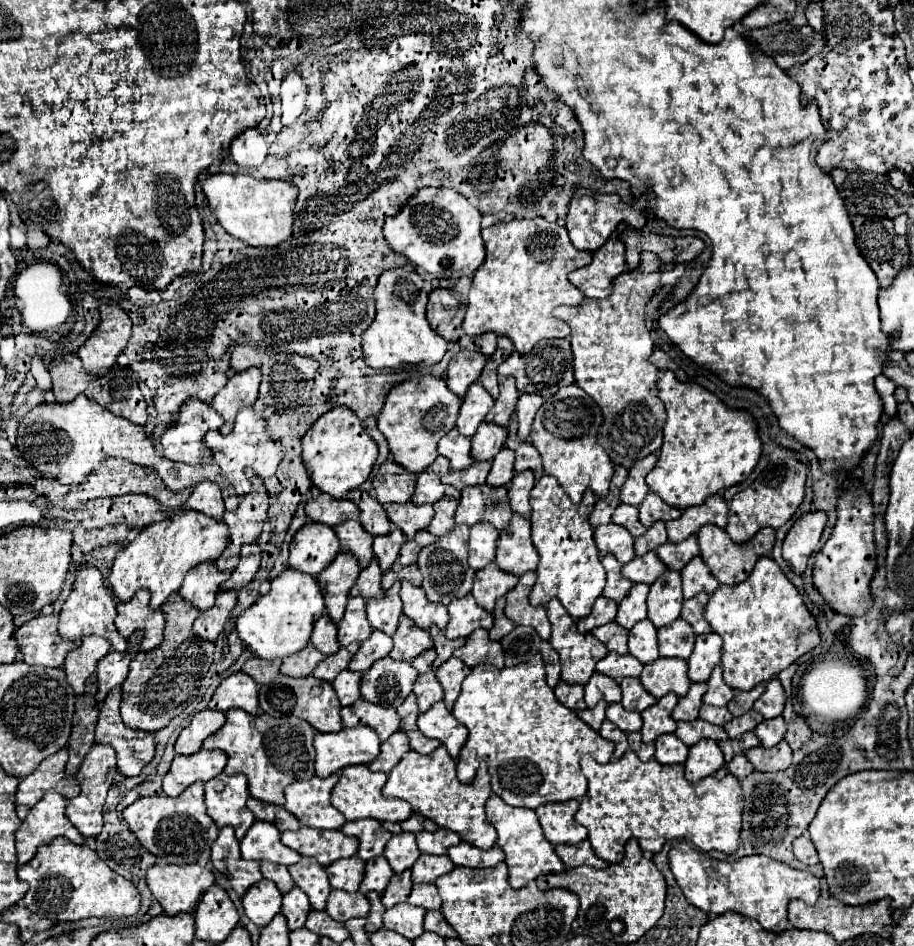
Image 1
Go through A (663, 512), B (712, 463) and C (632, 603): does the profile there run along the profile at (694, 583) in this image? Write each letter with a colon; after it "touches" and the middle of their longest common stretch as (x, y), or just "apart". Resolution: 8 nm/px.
A: apart
B: apart
C: apart

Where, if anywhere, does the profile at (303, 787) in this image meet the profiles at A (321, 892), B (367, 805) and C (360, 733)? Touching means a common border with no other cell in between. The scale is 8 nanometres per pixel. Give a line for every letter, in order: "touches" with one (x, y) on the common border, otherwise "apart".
A: apart
B: touches (333, 804)
C: touches (326, 776)

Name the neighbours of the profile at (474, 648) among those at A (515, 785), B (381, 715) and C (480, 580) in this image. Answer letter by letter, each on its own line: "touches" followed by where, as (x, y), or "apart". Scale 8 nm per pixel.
A: touches (488, 662)
B: apart
C: apart

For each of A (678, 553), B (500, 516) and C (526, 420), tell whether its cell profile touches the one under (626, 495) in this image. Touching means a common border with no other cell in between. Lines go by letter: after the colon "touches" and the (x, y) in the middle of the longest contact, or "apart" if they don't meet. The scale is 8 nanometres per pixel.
A: apart
B: apart
C: apart

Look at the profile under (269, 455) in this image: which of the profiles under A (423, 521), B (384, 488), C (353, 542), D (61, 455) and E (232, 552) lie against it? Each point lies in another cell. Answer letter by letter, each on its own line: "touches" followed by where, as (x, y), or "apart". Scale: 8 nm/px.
A: apart
B: apart
C: apart
D: touches (225, 479)
E: touches (249, 491)

